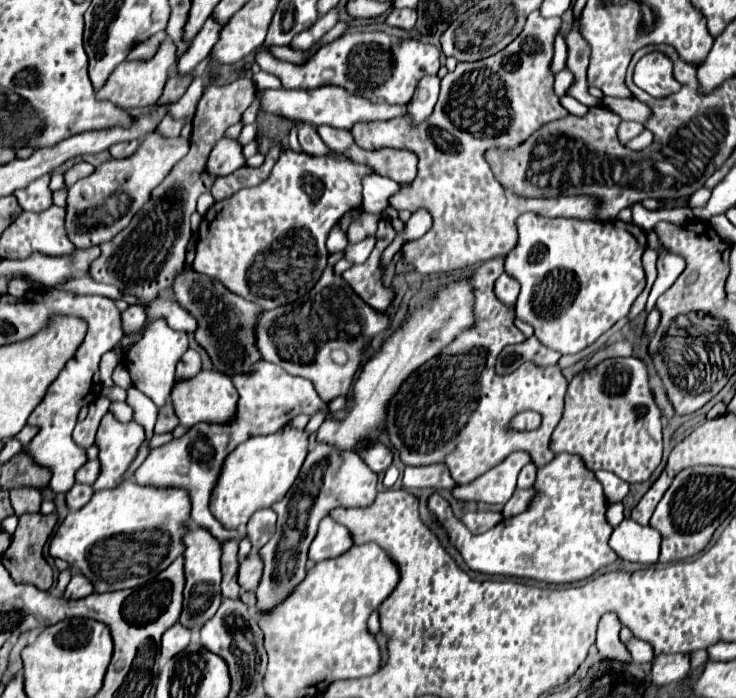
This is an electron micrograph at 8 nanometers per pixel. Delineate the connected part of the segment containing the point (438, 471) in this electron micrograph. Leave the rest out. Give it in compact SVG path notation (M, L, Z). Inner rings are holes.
M445 464L433 466L419 466L419 468L405 468L403 472L403 486L405 488L435 488L435 490L451 490L455 480L451 478Z

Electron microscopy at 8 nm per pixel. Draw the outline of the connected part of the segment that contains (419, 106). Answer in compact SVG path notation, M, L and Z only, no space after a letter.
M425 76L419 82L415 96L407 104L407 114L413 118L415 124L419 124L419 120L425 120L433 112L439 94L439 80L441 80L439 76Z

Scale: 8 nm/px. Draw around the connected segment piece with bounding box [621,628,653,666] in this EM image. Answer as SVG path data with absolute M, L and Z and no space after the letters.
M621 628L621 642L631 652L635 664L641 666L641 664L653 660L653 648L651 648L651 644L647 644L643 640L635 640L635 636L631 636L631 632L627 628Z

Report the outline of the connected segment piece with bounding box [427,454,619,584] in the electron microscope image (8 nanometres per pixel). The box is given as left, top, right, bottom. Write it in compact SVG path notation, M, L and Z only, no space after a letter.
M557 454L549 464L537 468L533 490L535 496L525 512L501 520L495 528L479 536L471 534L455 518L451 504L443 496L431 494L427 506L439 518L465 564L475 572L567 584L589 578L597 570L619 560L607 544L611 526L605 518L607 498L603 486L579 456Z

